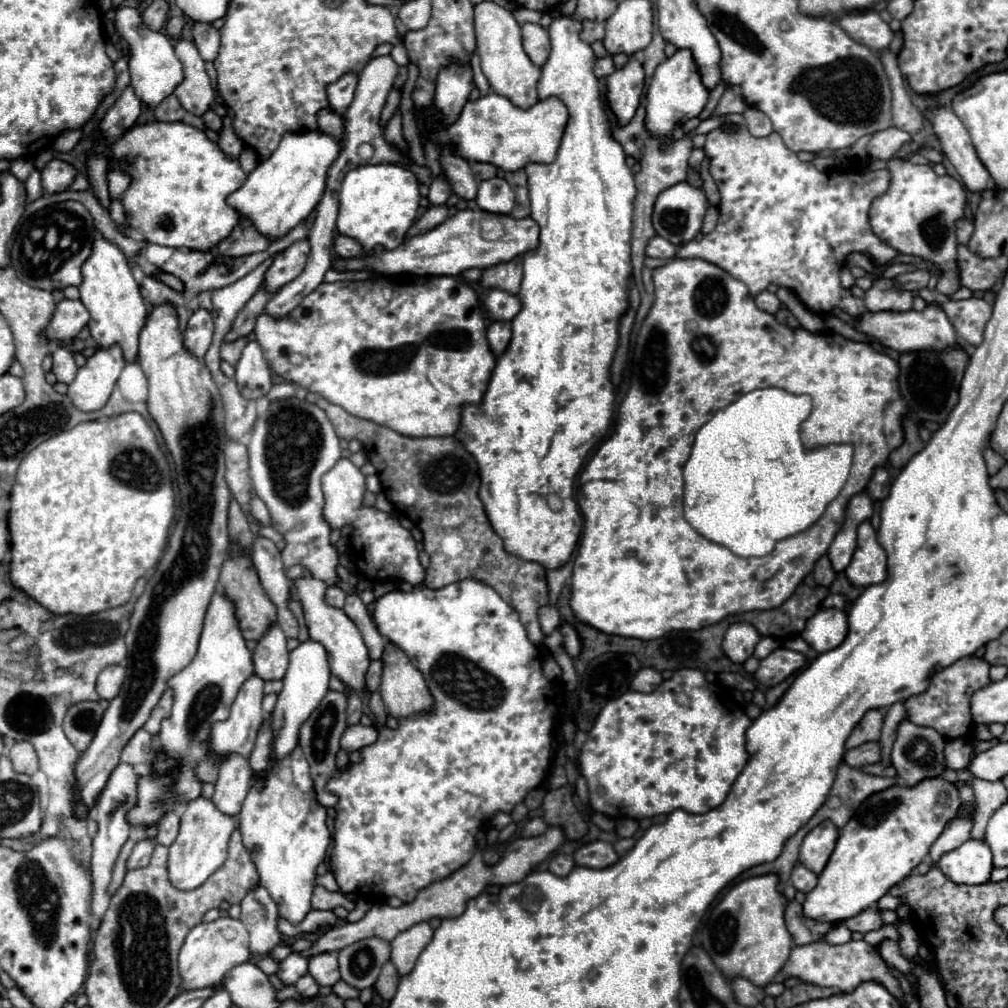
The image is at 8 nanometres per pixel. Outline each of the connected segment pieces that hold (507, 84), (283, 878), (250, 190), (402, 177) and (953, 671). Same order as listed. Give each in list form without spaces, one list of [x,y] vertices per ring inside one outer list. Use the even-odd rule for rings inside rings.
[[[481,1],[475,5],[475,35],[477,35],[477,53],[481,57],[481,69],[497,95],[511,99],[517,107],[531,107],[539,101],[537,81],[541,69],[531,63],[521,45],[521,27],[515,21],[513,13],[493,1]]]
[[[263,721],[257,743],[249,757],[249,765],[257,773],[261,773],[261,769],[265,769],[269,763],[273,769],[267,773],[263,791],[257,791],[255,787],[249,789],[249,795],[239,813],[239,831],[243,835],[243,845],[257,867],[259,885],[269,891],[271,899],[279,907],[279,915],[285,917],[291,925],[299,925],[313,909],[311,895],[315,889],[317,867],[327,857],[331,831],[327,827],[327,809],[315,797],[307,759],[303,759],[299,747],[281,761],[271,761],[269,755],[271,727],[267,721]]]
[[[307,131],[299,135],[287,133],[269,159],[259,163],[247,181],[227,197],[227,203],[247,217],[257,233],[271,239],[285,237],[297,223],[309,217],[325,191],[325,175],[337,159],[341,145],[327,133]]]
[[[363,165],[351,169],[339,191],[337,231],[355,239],[363,253],[375,253],[377,247],[395,249],[403,243],[419,209],[419,183],[415,175],[399,165]]]
[[[963,657],[957,663],[935,673],[935,677],[931,679],[931,685],[925,693],[919,693],[919,695],[909,697],[905,701],[907,719],[913,721],[915,725],[931,727],[947,739],[957,739],[959,733],[969,733],[969,727],[973,725],[971,711],[969,711],[971,695],[975,691],[987,687],[989,683],[991,683],[989,663],[985,659],[979,659],[979,657]]]

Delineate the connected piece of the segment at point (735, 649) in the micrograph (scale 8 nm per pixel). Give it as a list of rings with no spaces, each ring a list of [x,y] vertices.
[[[735,623],[723,637],[723,651],[733,663],[745,663],[757,645],[761,635],[747,623]]]

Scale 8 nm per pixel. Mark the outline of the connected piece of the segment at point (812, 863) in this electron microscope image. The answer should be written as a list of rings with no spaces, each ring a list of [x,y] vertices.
[[[823,821],[819,827],[807,833],[807,837],[801,843],[799,861],[813,873],[821,873],[835,849],[839,831],[831,821]]]

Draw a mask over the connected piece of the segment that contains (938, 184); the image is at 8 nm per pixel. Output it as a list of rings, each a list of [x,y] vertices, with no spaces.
[[[891,159],[887,163],[887,169],[893,175],[891,187],[885,195],[873,201],[873,207],[869,211],[871,229],[899,253],[917,255],[939,265],[943,275],[937,281],[937,289],[945,295],[955,293],[961,287],[955,261],[955,221],[965,215],[965,189],[949,175],[937,177],[929,165],[913,165],[909,161]]]

